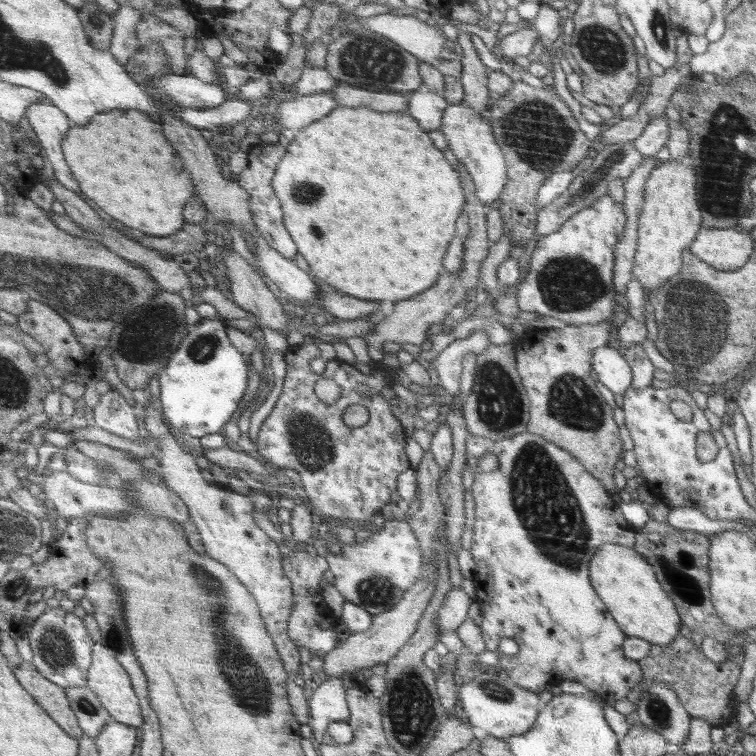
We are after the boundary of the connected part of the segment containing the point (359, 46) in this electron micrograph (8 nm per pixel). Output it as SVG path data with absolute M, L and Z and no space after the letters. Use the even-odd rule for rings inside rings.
M358 28L356 32L344 32L341 29L329 40L325 69L340 83L366 88L370 92L410 93L422 88L419 62L419 58L372 30Z

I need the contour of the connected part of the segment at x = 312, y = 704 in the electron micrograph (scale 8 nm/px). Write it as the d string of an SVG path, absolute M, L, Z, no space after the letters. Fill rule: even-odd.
M340 676L326 678L308 697L309 721L316 743L322 740L330 724L348 721L350 712L345 697L346 691Z

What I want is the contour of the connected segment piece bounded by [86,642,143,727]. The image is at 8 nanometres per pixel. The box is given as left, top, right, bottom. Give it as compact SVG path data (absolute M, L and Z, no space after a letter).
M101 642L96 643L90 670L87 672L86 686L96 694L98 701L102 703L102 707L112 716L115 722L140 727L143 712L140 712L138 698L132 690L133 684L130 684L130 679L127 669L116 659L113 650Z

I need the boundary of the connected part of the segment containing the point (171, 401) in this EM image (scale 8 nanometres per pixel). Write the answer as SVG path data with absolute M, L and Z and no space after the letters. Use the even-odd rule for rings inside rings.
M220 317L201 319L186 338L181 340L178 350L159 373L160 401L164 403L164 414L174 428L186 434L188 439L197 441L201 436L220 433L220 428L226 424L236 412L246 386L248 386L248 364L244 356L230 344L226 336L226 326L220 322Z

